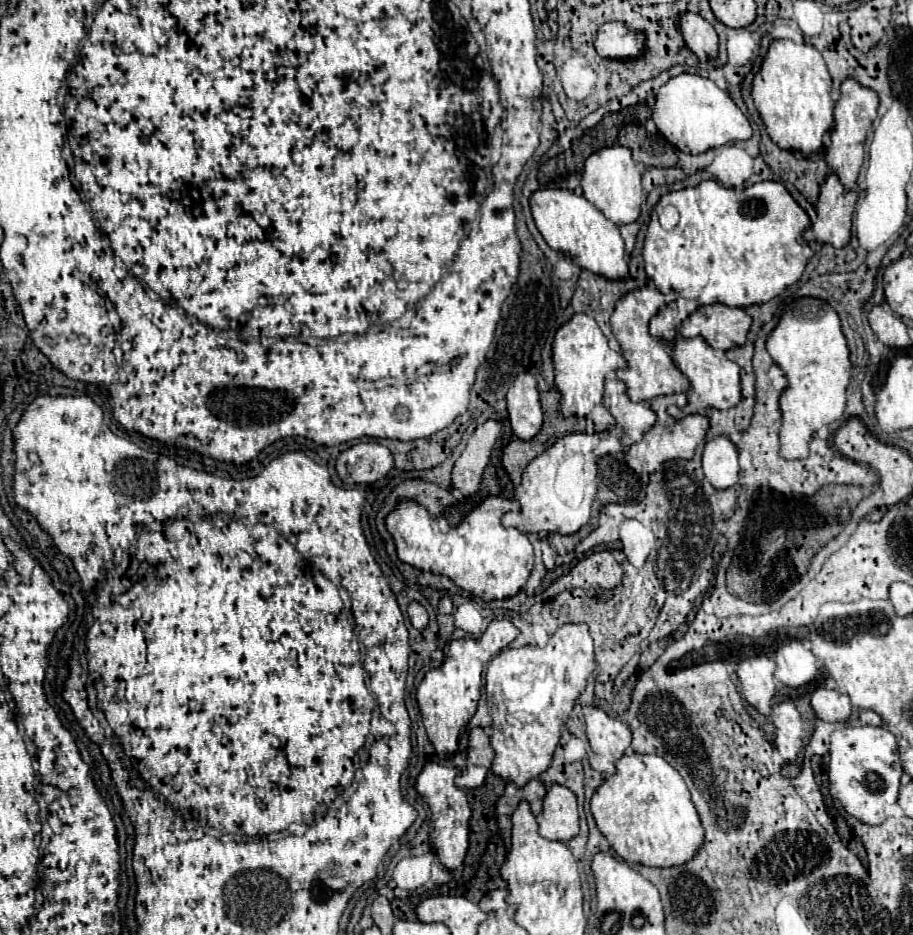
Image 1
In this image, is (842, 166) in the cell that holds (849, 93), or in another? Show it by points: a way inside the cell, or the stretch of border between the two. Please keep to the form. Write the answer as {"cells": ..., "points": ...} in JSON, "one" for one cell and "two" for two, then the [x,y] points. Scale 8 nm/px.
{"cells":"one","points":[[850,131]]}

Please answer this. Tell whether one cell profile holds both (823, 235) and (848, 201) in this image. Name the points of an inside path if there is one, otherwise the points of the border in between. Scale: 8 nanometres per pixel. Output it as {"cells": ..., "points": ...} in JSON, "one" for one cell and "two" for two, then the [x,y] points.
{"cells":"one","points":[[835,215]]}

